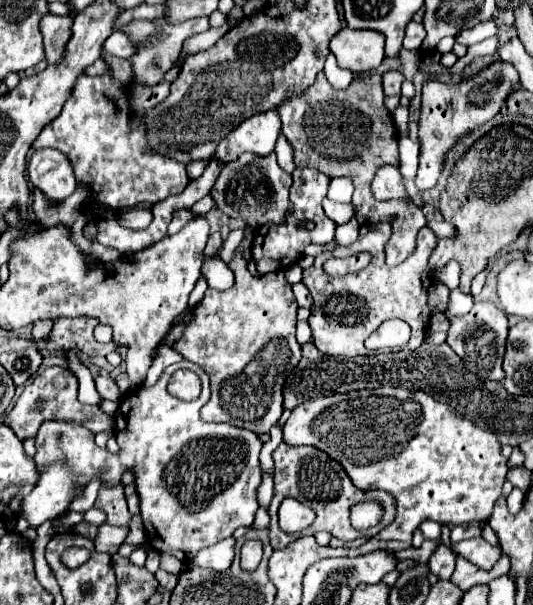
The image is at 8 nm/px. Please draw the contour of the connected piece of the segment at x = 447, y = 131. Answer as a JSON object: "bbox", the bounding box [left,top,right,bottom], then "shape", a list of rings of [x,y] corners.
{"bbox":[416,61,516,191],"shape":[[[504,61],[492,63],[488,69],[480,71],[468,81],[462,81],[460,85],[442,85],[438,81],[428,81],[424,85],[420,115],[420,167],[416,175],[416,187],[420,191],[436,185],[442,171],[442,157],[452,147],[452,143],[466,131],[474,131],[484,121],[492,119],[516,85],[516,69]]]}

